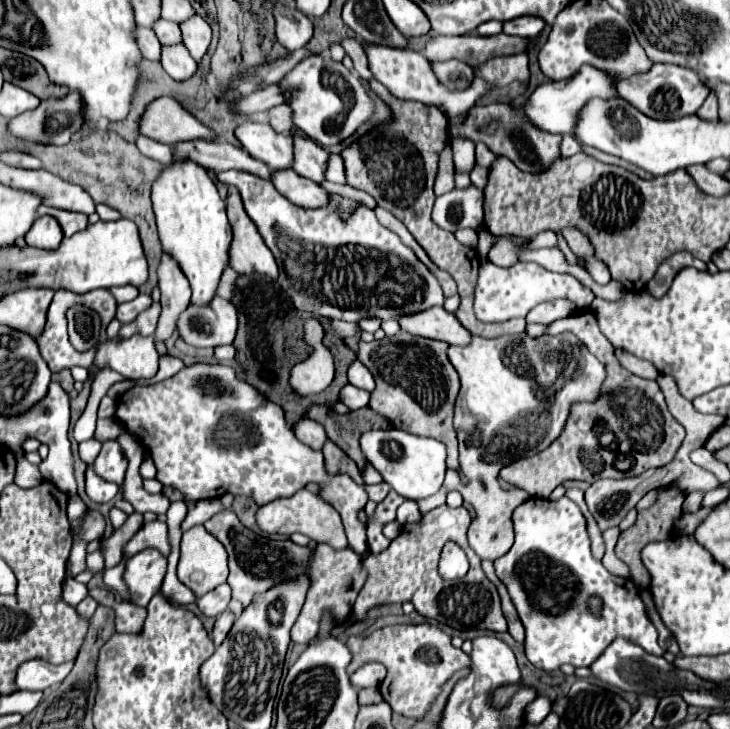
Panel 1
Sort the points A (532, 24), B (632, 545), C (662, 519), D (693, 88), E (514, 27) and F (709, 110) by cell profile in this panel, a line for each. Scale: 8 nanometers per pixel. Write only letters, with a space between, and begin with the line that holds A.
A E
B C
D
F

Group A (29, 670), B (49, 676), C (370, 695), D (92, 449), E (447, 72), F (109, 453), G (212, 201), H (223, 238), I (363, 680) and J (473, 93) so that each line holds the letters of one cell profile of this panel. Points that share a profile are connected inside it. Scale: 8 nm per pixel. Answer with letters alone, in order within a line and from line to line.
A B
C
D
E
F
G H
I
J

